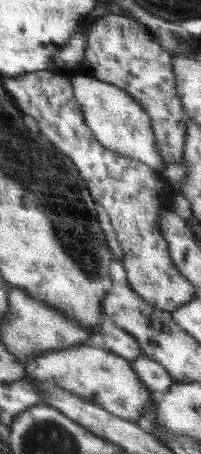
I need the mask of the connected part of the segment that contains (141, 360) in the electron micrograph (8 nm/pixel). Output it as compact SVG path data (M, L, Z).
M143 354L137 359L131 360L131 368L137 374L137 378L143 382L143 386L149 388L153 394L160 395L174 384L165 367Z

